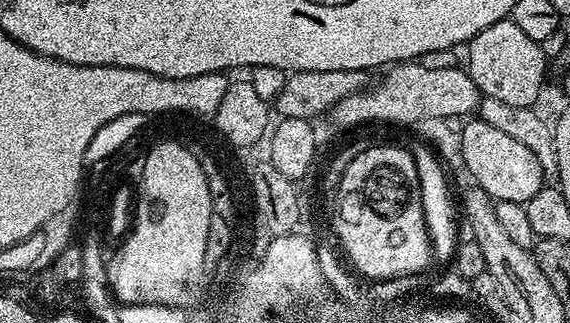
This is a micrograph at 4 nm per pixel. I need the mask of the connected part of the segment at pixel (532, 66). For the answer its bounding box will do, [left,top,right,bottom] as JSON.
[467,20,544,107]

